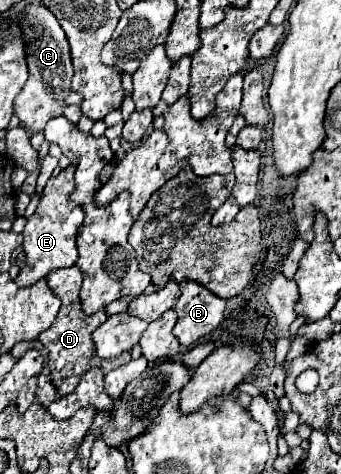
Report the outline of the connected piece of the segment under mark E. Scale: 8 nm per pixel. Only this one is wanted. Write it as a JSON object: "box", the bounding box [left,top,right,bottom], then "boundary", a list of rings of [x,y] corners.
{"box":[16,166,84,288],"boundary":[[[74,166],[64,168],[58,176],[52,176],[48,184],[44,186],[42,200],[36,208],[36,212],[28,218],[26,228],[22,232],[24,236],[24,252],[26,252],[26,266],[20,270],[16,284],[20,288],[32,286],[40,278],[46,278],[56,268],[68,268],[74,266],[78,260],[76,250],[76,230],[80,228],[80,222],[84,220],[84,212],[80,206],[72,206],[68,202],[68,194],[74,190]]]}

